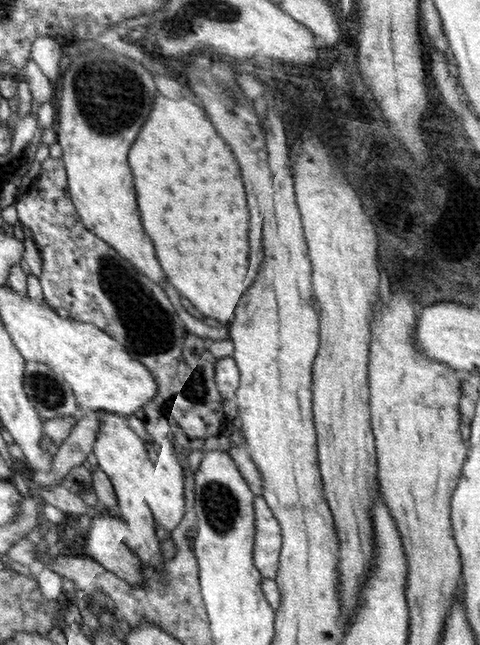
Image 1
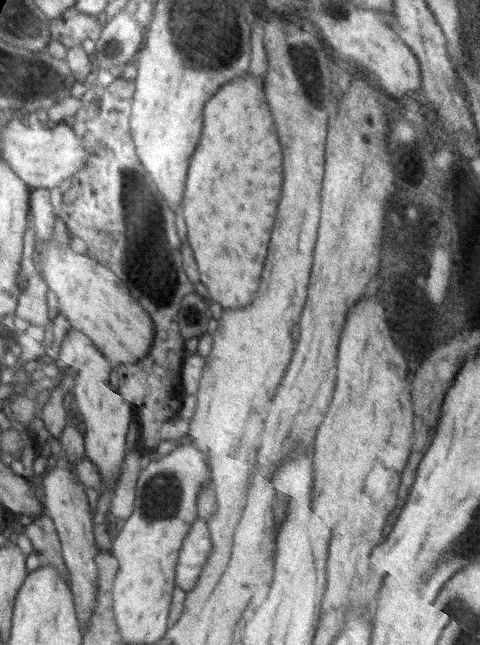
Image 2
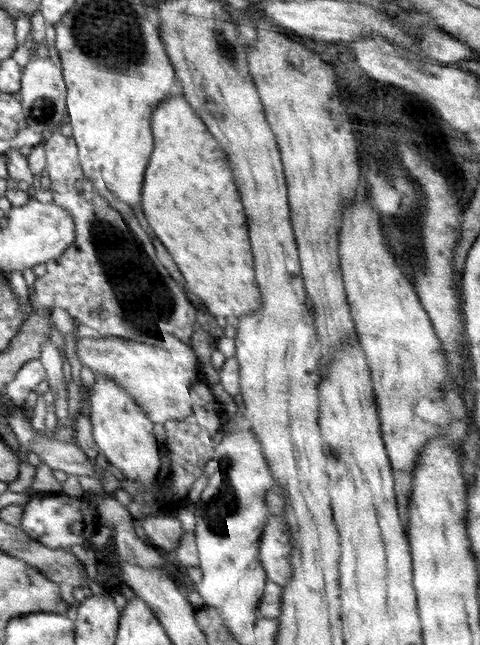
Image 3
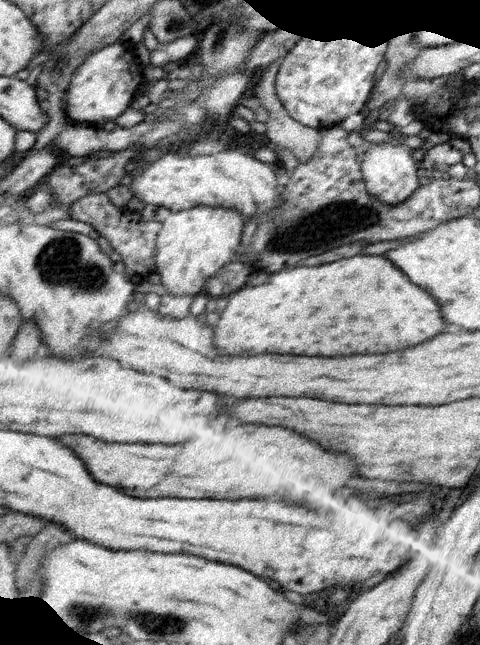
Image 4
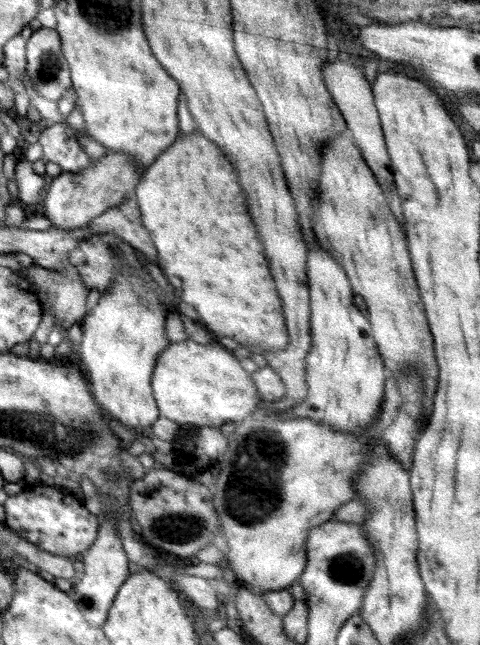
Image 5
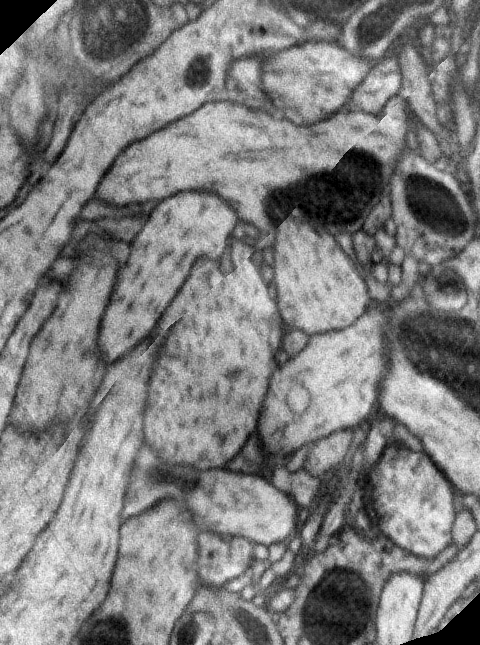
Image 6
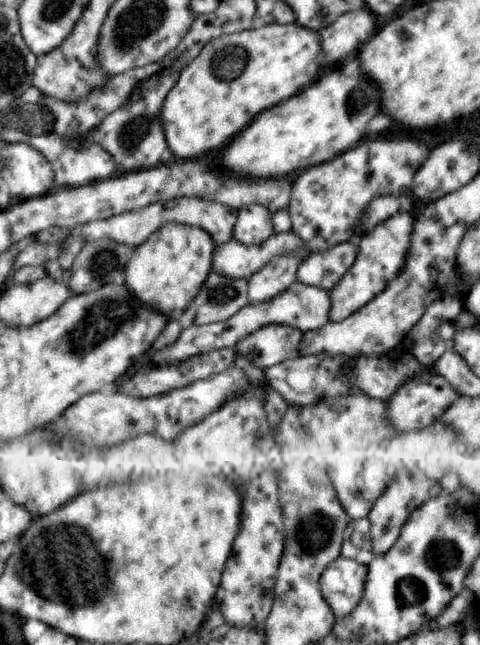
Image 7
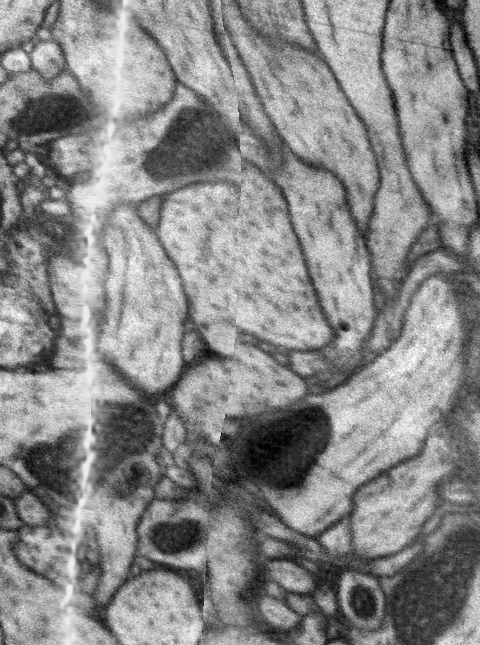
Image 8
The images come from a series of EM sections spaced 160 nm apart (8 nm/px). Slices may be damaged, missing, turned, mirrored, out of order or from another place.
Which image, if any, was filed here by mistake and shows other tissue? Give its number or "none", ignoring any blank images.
7

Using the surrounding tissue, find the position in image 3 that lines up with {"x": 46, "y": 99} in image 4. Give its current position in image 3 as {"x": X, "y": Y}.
{"x": 87, "y": 575}

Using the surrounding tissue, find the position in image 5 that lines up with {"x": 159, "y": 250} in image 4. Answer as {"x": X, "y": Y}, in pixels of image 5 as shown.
{"x": 195, "y": 412}

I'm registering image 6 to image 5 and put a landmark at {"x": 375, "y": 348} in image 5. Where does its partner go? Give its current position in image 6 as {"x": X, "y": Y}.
{"x": 154, "y": 219}

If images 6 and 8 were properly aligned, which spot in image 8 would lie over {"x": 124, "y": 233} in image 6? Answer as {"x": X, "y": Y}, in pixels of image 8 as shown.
{"x": 387, "y": 295}

